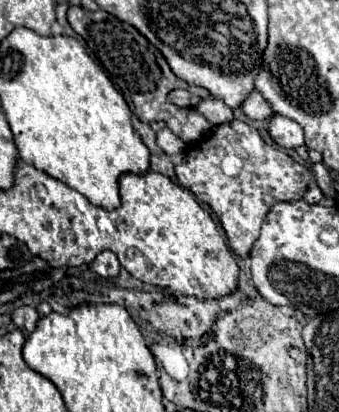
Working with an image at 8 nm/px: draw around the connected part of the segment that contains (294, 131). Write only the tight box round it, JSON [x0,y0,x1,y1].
[270,116,304,148]

